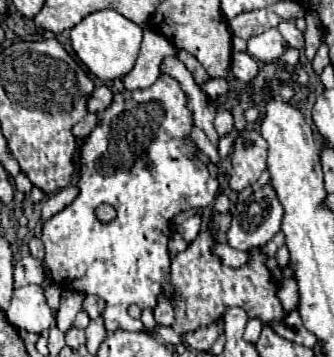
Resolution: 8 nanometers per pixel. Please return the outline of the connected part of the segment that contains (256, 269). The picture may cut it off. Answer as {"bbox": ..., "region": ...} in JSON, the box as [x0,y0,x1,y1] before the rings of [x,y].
{"bbox":[170,231,286,335],"region":[[[202,231],[198,239],[194,239],[184,253],[178,253],[172,259],[170,283],[174,287],[172,307],[176,311],[172,329],[176,333],[186,335],[188,331],[204,327],[214,319],[222,317],[222,313],[228,307],[242,307],[248,313],[248,317],[258,317],[264,323],[286,317],[280,301],[276,299],[276,283],[272,283],[270,271],[264,265],[266,257],[258,249],[252,249],[252,259],[244,267],[230,269],[210,253],[212,245],[214,239],[210,231]]]}

